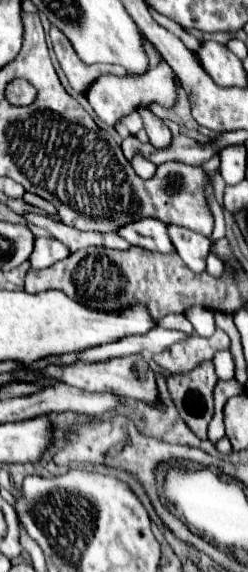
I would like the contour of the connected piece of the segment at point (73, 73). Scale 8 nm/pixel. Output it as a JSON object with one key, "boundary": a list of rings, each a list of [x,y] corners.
{"boundary":[[[56,27],[50,29],[50,39],[52,39],[52,47],[54,53],[60,61],[60,67],[64,69],[72,89],[76,93],[86,93],[88,85],[92,85],[92,81],[100,79],[100,75],[126,75],[126,71],[118,65],[84,65],[76,51],[72,49],[72,45],[68,43],[68,39],[64,37],[64,33]]]}

